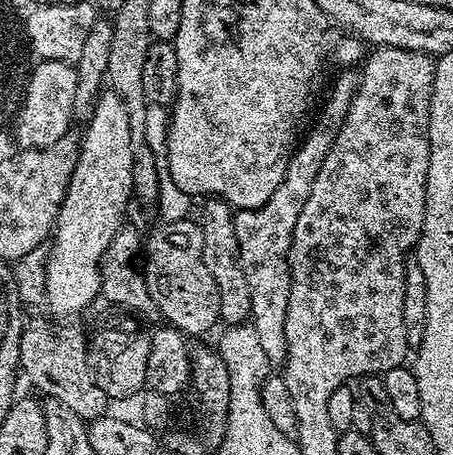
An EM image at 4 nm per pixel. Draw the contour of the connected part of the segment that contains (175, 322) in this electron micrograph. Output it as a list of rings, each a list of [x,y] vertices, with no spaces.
[[[187,217],[159,222],[159,227],[151,233],[150,239],[148,235],[144,243],[144,272],[157,314],[166,318],[165,322],[173,330],[180,331],[187,337],[202,335],[205,331],[212,330],[222,319],[220,293],[216,289],[212,273],[208,273],[208,265],[204,265],[204,233],[201,226],[192,220],[193,218]]]

